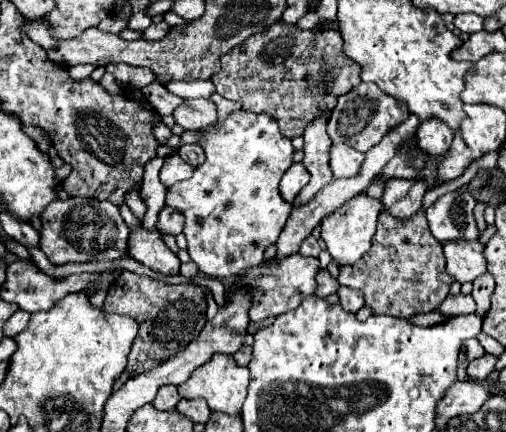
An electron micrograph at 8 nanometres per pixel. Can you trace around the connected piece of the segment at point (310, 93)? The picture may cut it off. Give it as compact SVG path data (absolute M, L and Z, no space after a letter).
M275 22L271 28L267 28L267 32L255 34L239 48L227 52L227 56L223 56L221 60L221 72L215 74L211 82L215 84L221 96L241 102L243 110L247 112L257 112L257 114L265 112L273 116L279 124L281 134L285 138L295 138L295 136L303 136L303 130L311 124L313 116L331 110L337 102L337 96L349 92L361 82L359 70L361 70L359 64L343 52L343 38L337 30L329 28L323 34L321 32L317 34L313 30L299 30L293 24Z

